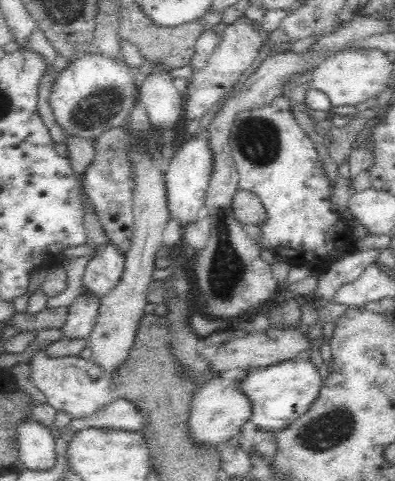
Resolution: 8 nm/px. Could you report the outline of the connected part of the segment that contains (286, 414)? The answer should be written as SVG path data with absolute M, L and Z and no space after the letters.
M309 357L305 360L283 360L266 367L250 369L242 382L242 391L254 405L250 421L256 424L258 429L276 432L286 428L310 408L324 383L320 369L316 368L314 360Z

